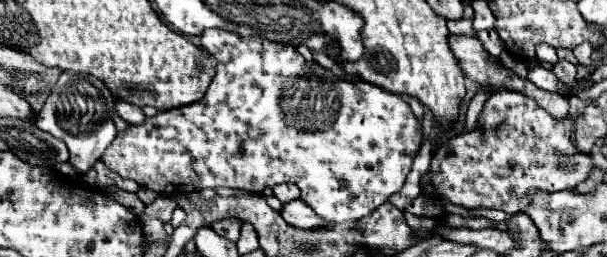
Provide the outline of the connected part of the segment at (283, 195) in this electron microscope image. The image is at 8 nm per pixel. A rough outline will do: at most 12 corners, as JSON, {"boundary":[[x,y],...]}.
{"boundary":[[293,183],[275,185],[273,193],[281,203],[299,197]]}

